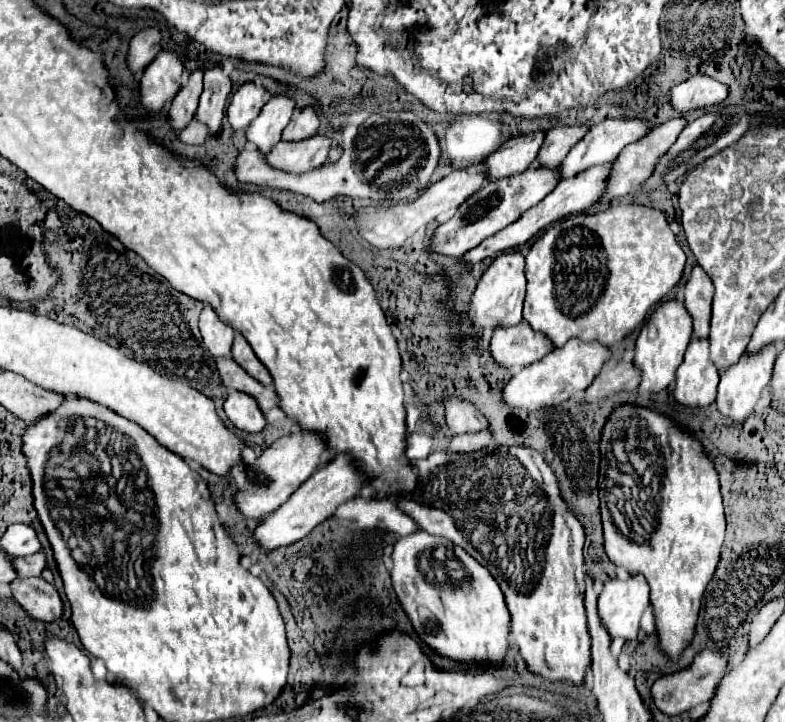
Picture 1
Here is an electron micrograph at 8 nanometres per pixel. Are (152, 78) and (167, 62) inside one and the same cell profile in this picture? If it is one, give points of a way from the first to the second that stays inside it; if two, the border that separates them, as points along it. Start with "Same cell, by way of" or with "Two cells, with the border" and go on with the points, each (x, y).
Same cell, by way of (161, 71)

